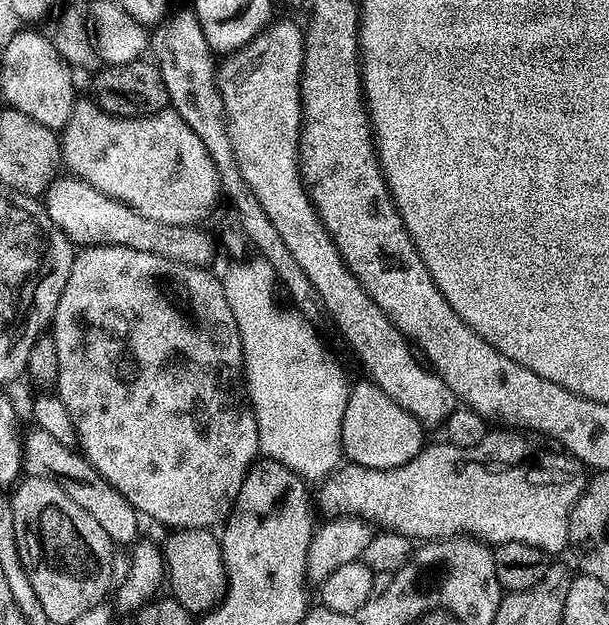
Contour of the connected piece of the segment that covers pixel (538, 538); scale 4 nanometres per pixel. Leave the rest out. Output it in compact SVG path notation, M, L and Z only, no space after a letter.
M507 429L504 432L503 443L492 438L472 447L458 447L446 441L435 443L432 447L431 444L427 445L417 453L417 457L393 469L340 465L322 484L323 507L328 511L326 514L331 517L345 514L364 517L374 524L380 523L380 528L397 530L415 541L434 541L462 535L491 545L525 541L525 545L546 551L548 556L558 556L555 555L558 551L568 550L569 517L589 482L588 468L575 456L562 450L542 451L534 447L526 439L528 436L518 430Z

